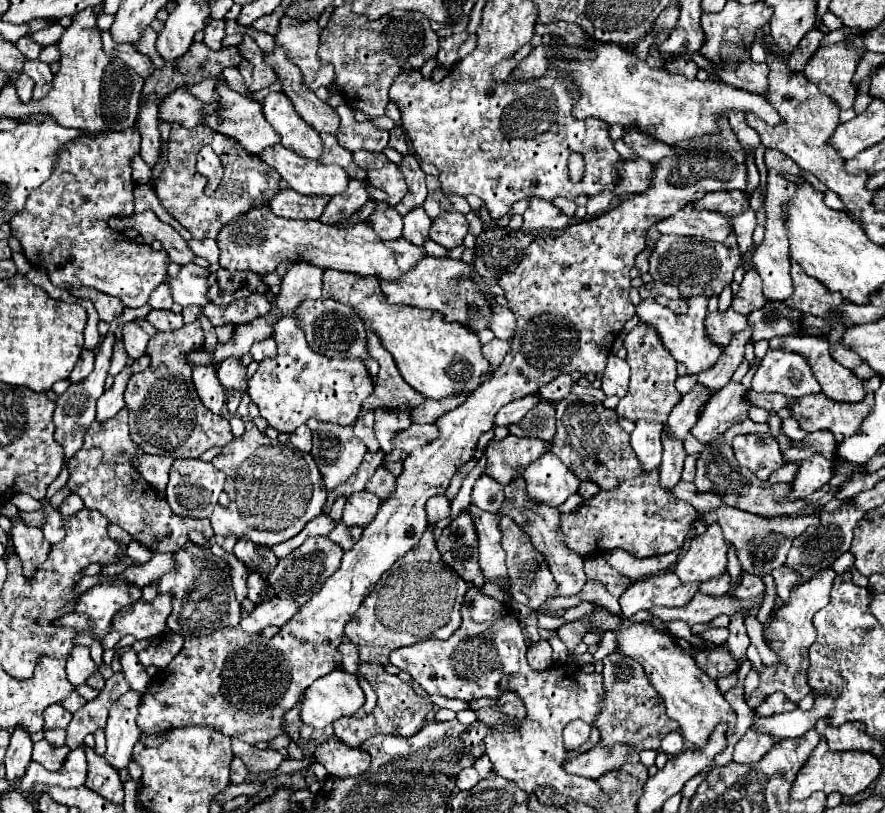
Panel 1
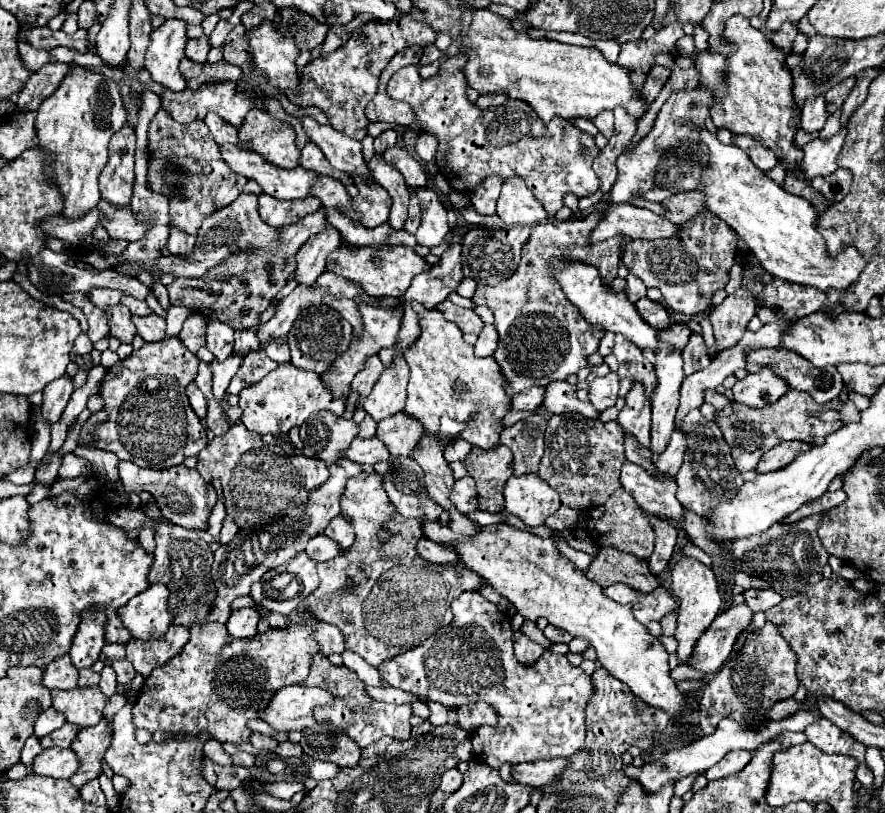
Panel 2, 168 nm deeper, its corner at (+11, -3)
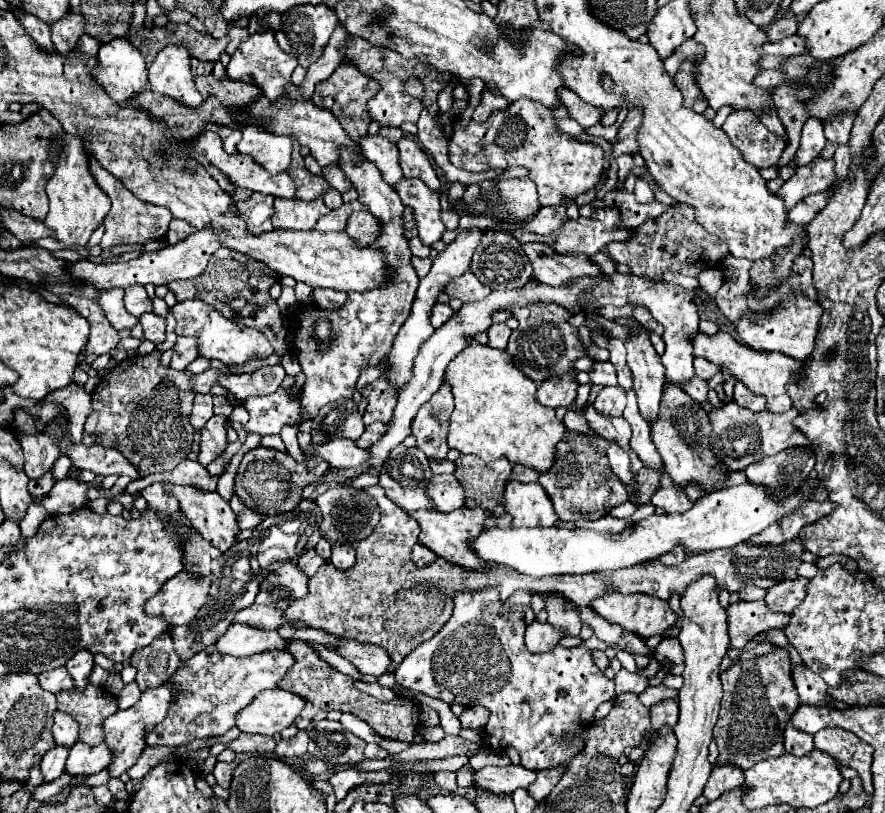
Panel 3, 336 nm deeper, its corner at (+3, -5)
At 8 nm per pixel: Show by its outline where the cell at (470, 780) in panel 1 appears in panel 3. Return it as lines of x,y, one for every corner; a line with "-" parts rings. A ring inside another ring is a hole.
436,772
434,774
436,784
444,790
444,792
456,792
458,784
456,784
456,772

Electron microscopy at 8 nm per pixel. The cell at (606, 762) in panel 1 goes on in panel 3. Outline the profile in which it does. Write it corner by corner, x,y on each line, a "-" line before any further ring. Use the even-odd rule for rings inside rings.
486,766
474,772
474,786
482,790
490,790
496,794
512,794
516,788
528,788
536,780
536,770
528,770
524,766

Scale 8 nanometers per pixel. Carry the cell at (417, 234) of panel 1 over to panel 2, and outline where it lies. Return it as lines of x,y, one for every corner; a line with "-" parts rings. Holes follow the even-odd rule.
374,154
370,160
366,160
366,164
374,182
378,182
378,186
382,186
392,198
390,220
388,220
390,226
396,230
402,228
408,214
408,198
410,198
410,192
402,174
390,162
384,162
382,154

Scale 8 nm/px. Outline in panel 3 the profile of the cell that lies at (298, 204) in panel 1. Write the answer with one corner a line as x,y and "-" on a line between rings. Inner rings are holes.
276,198
274,200
274,216
272,224
274,228
284,228
284,230
312,230
318,218
326,216
330,208
324,204
322,198
316,200
284,200

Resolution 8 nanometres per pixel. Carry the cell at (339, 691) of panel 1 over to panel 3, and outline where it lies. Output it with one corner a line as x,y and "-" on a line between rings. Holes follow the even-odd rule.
280,688
262,692
252,704
240,710
236,726
248,734
274,736
284,728
294,726
300,710
306,706
306,698

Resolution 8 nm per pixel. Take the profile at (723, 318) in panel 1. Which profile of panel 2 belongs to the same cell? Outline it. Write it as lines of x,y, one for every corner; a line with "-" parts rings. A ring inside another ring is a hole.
692,334
688,346
684,348
684,374
694,374
696,370
702,370
708,364
710,364
710,356
706,352
702,336

